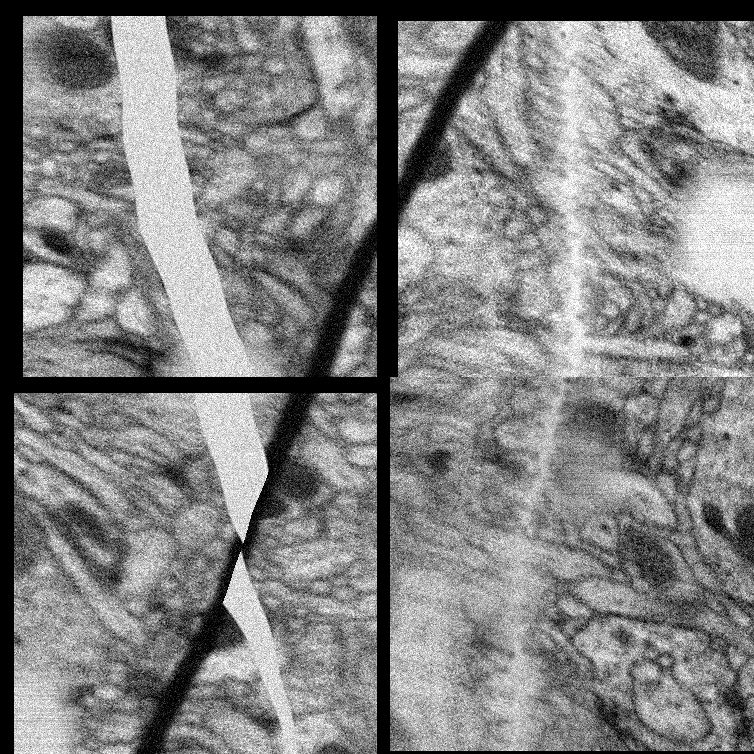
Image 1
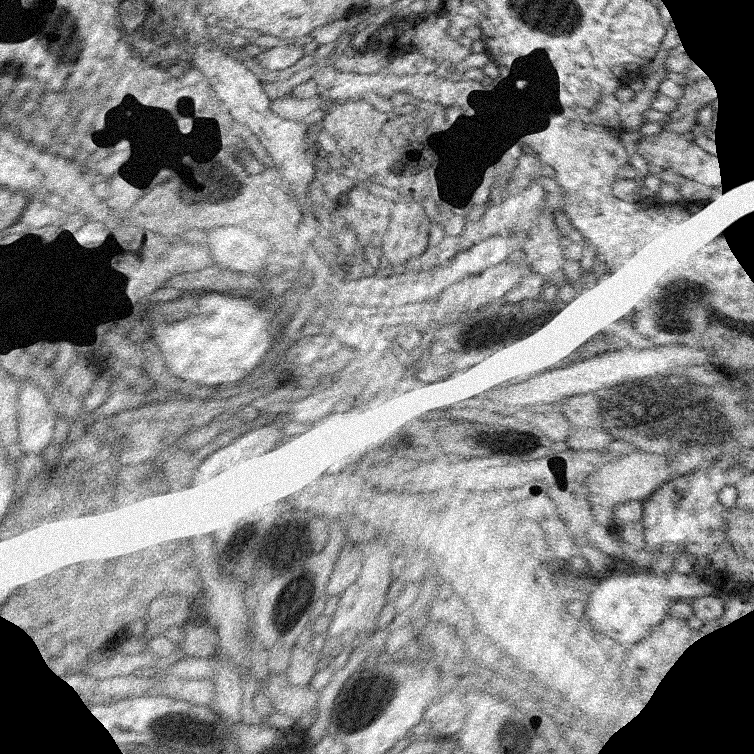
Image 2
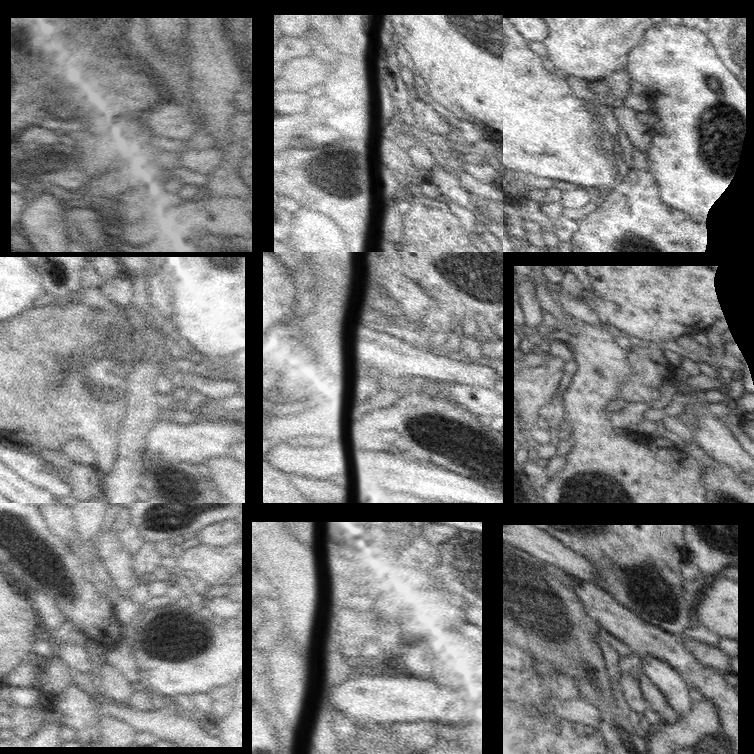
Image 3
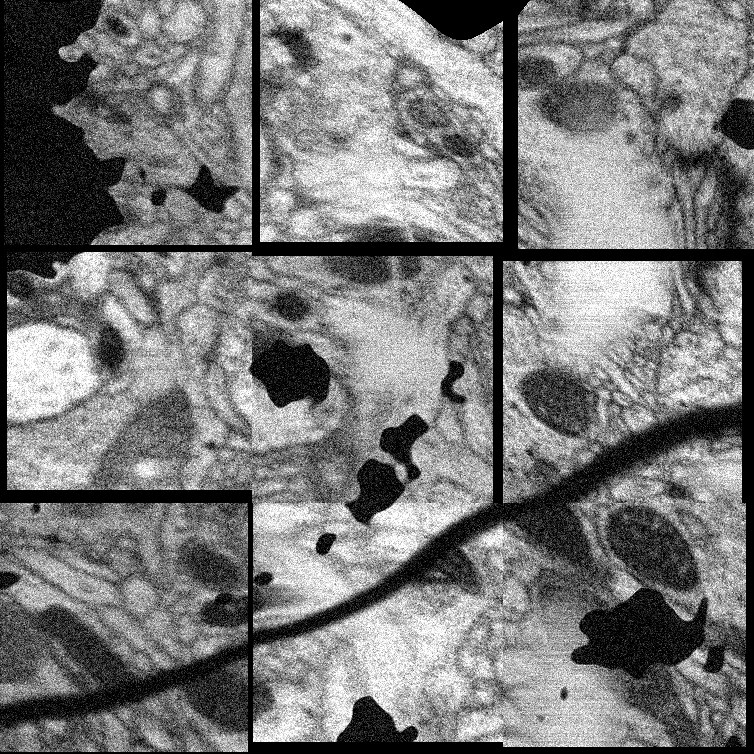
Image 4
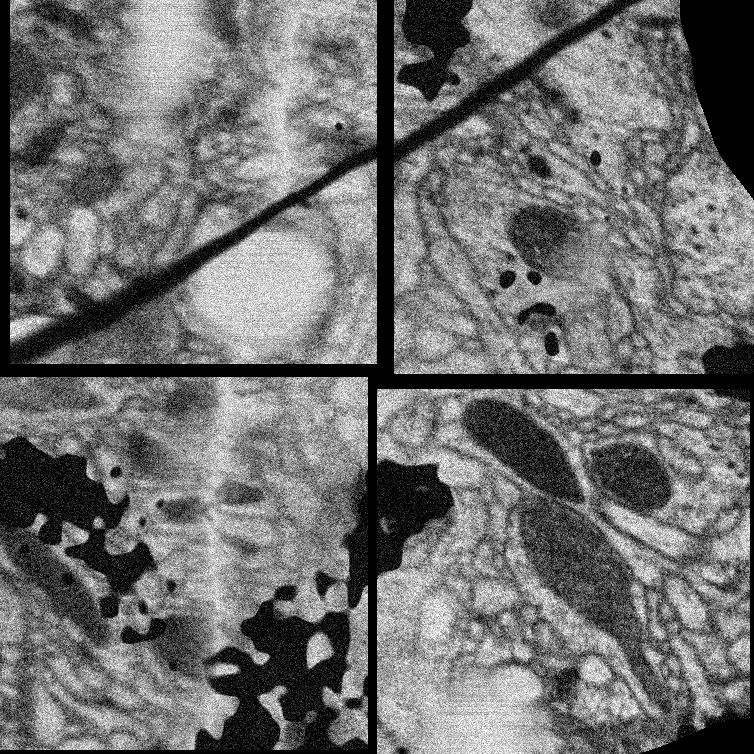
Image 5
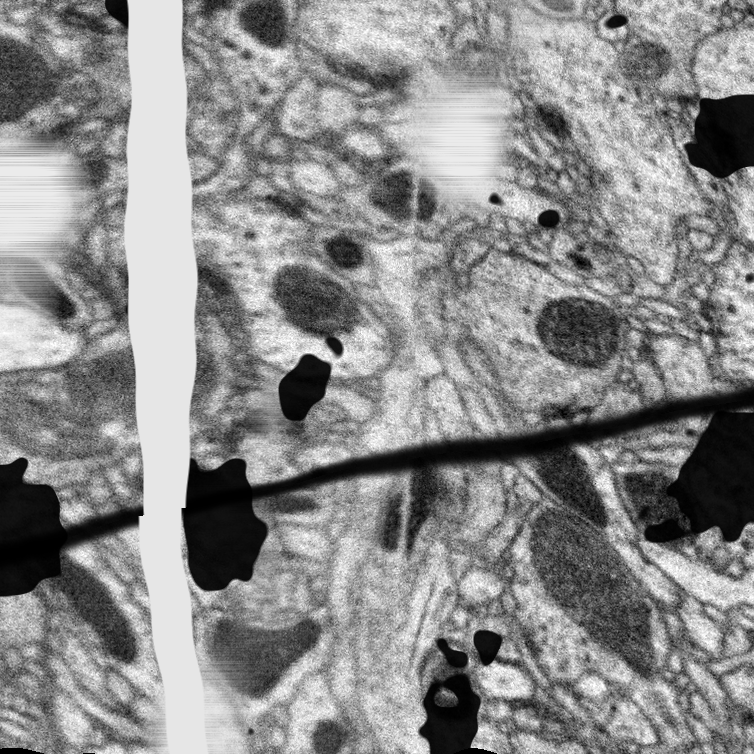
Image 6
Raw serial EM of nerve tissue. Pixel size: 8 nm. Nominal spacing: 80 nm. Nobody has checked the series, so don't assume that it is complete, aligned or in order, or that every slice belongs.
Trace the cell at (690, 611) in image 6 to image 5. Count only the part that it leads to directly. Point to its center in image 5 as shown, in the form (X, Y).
(691, 611)

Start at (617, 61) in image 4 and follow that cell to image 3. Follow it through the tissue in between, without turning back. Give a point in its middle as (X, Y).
(530, 24)

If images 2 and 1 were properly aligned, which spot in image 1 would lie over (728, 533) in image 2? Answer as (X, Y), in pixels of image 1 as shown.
(642, 684)

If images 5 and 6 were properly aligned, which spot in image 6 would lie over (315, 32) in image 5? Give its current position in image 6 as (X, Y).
(358, 50)

